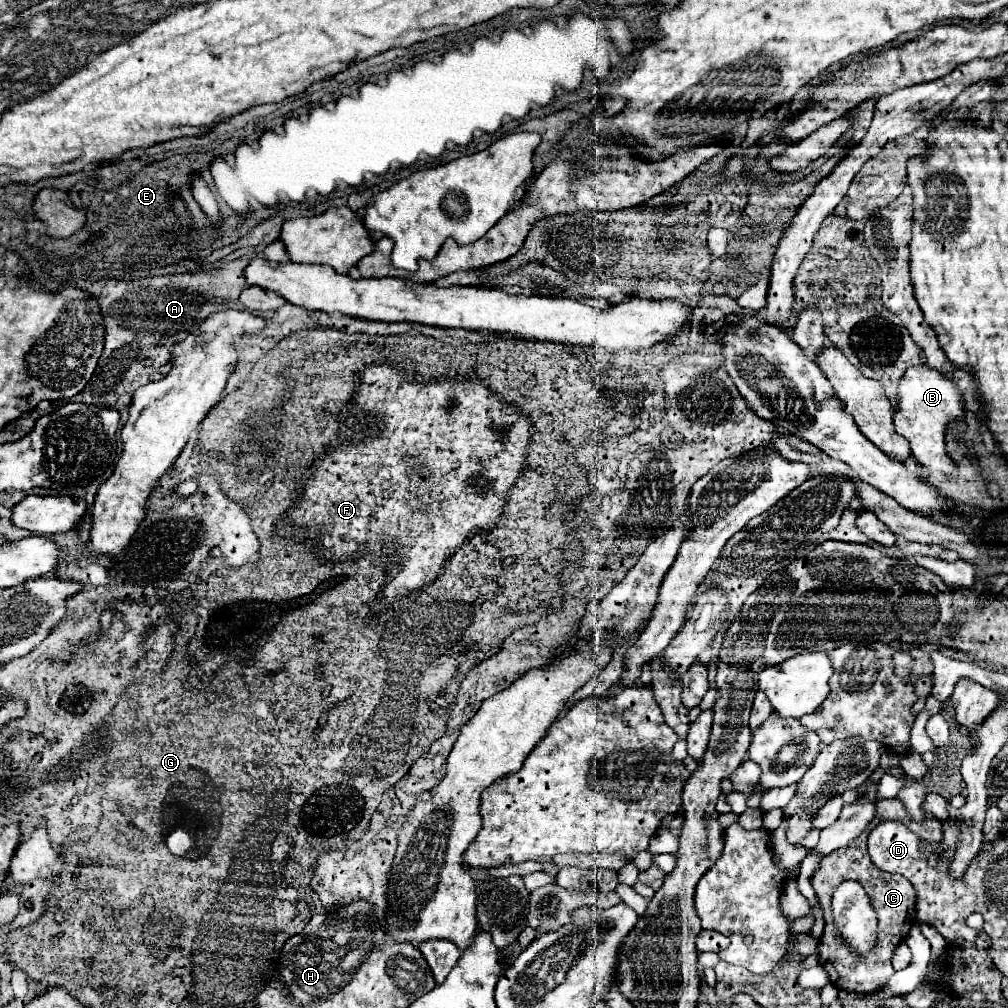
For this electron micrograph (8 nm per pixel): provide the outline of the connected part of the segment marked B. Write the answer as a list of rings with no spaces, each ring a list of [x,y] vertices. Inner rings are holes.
[[[927,364],[911,366],[905,370],[897,386],[897,408],[893,414],[893,422],[895,430],[911,444],[911,452],[923,468],[939,472],[947,470],[947,474],[959,470],[957,464],[953,464],[953,460],[945,454],[945,428],[951,420],[957,420],[961,416],[961,392],[951,376],[927,368]]]

